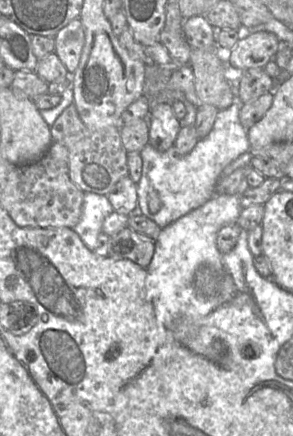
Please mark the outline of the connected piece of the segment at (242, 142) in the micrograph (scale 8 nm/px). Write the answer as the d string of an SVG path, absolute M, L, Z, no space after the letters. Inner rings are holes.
M235 101L228 108L219 110L210 133L199 139L187 155L177 155L174 147L161 152L150 143L141 150L142 174L137 183L137 213L164 229L214 196L215 187L224 169L251 150L247 129L239 119L241 107L242 104Z

